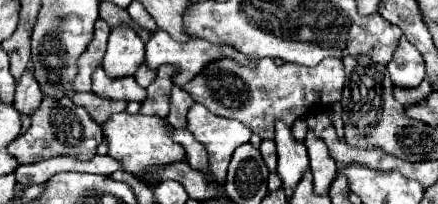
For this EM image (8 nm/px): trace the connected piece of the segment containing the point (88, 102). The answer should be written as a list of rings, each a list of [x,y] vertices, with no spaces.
[[[93,91],[75,93],[73,101],[75,101],[75,105],[83,105],[89,111],[89,115],[99,123],[103,123],[103,117],[109,117],[111,113],[117,113],[117,111],[125,111],[125,107],[127,107],[127,101],[105,99],[105,97],[95,95]]]

